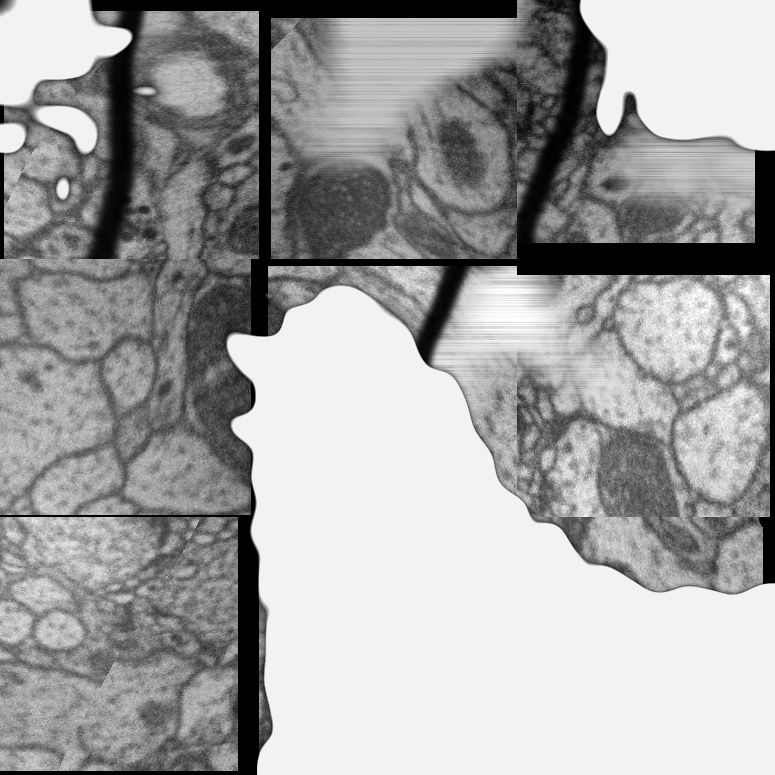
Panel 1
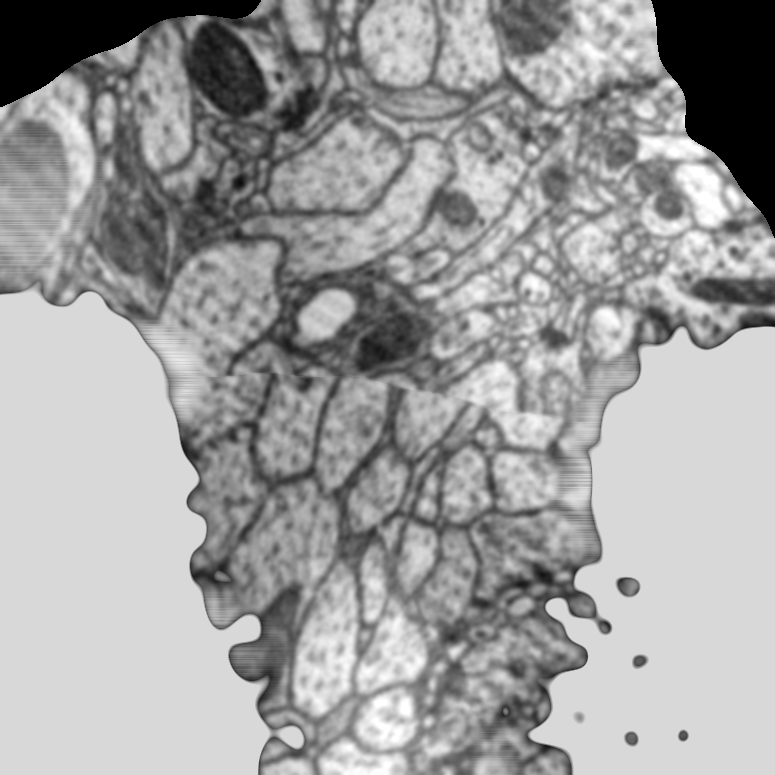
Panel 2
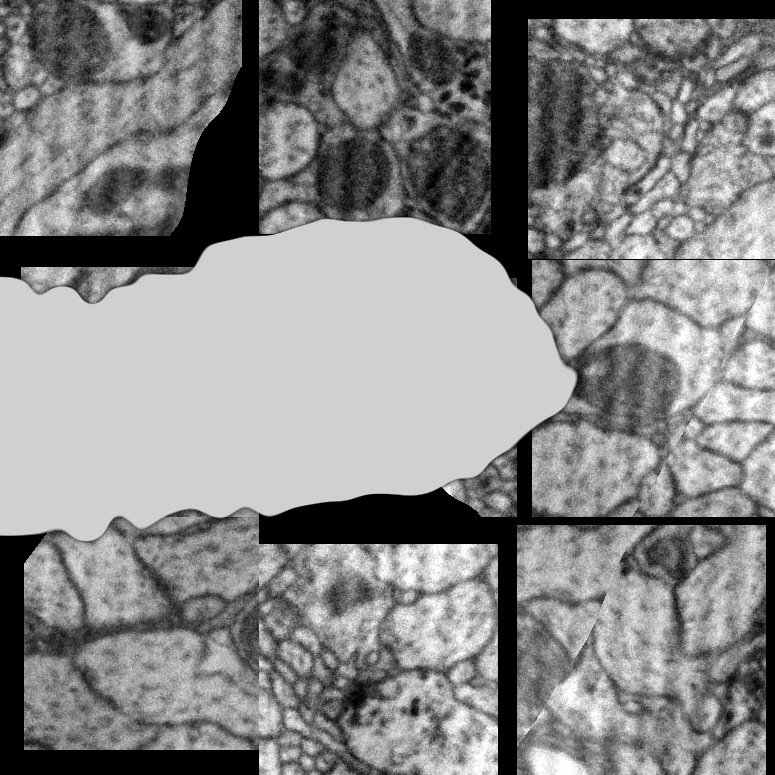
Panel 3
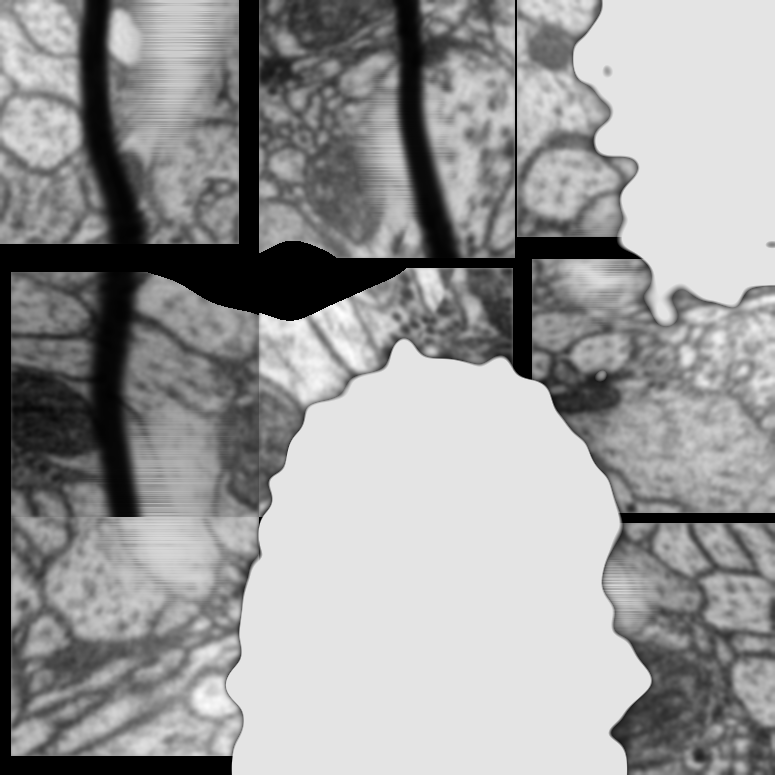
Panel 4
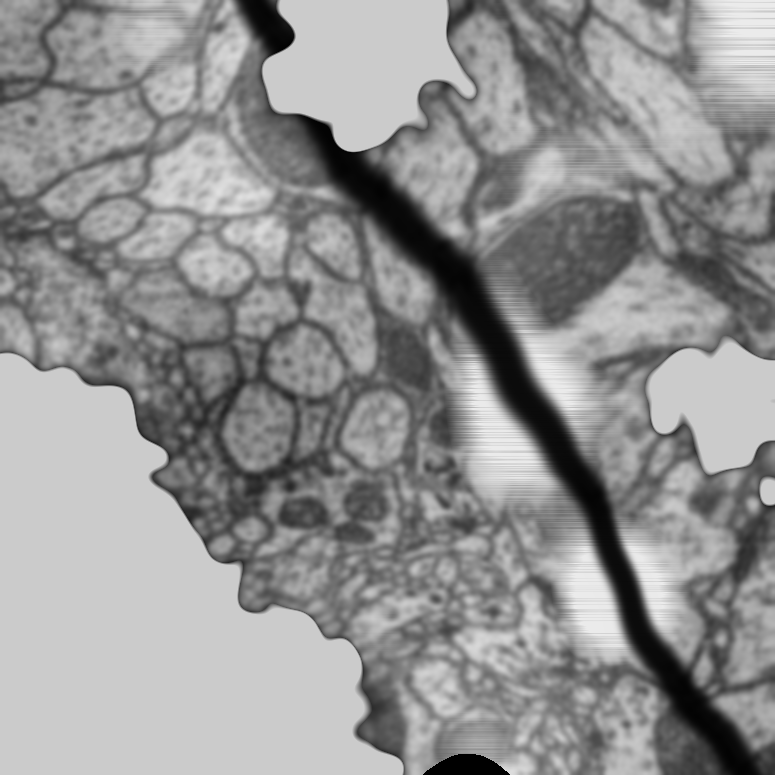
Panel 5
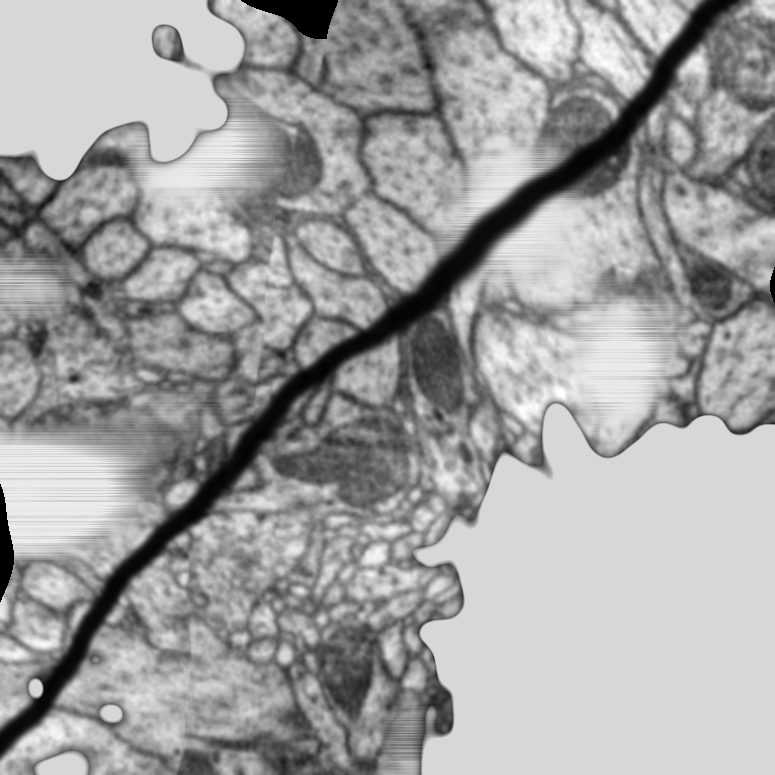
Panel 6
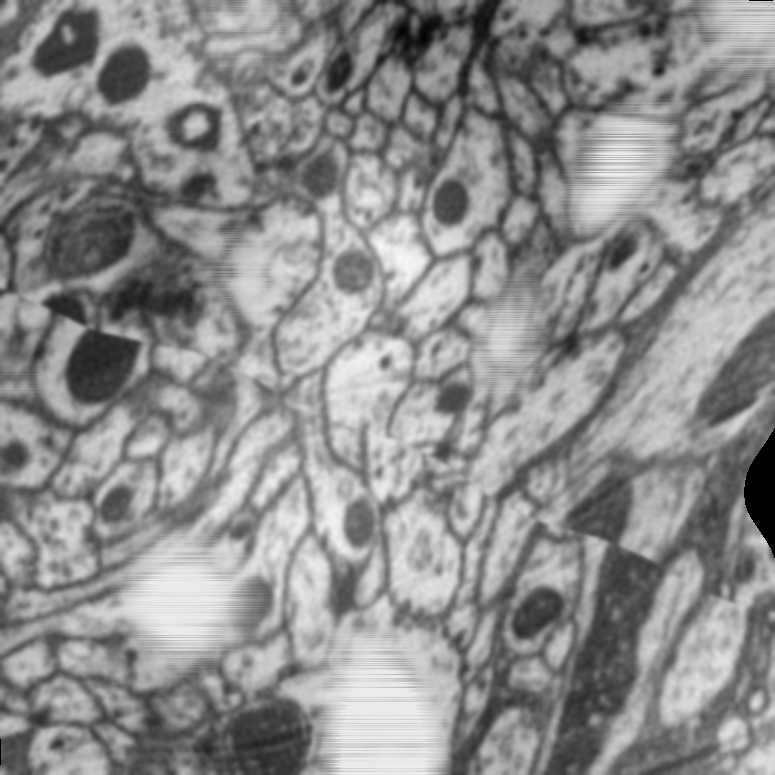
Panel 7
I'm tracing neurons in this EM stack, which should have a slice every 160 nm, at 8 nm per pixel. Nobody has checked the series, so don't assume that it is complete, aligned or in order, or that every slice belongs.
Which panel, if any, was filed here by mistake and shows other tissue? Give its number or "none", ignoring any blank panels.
7

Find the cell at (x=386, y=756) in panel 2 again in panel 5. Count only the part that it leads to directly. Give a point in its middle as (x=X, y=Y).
(x=87, y=187)

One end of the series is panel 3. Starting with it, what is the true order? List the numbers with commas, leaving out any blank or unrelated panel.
3, 4, 6, 5, 1, 2

